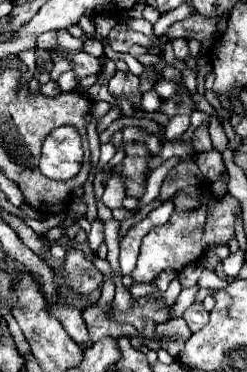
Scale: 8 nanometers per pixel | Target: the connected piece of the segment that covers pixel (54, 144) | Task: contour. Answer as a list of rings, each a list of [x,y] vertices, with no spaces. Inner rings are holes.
[[[74,127],[54,129],[42,143],[40,171],[48,179],[70,179],[83,161],[81,137]]]

